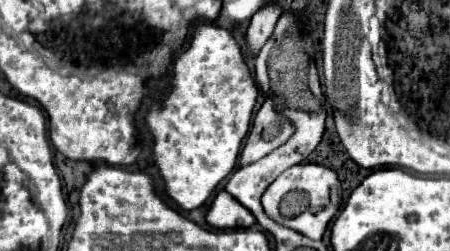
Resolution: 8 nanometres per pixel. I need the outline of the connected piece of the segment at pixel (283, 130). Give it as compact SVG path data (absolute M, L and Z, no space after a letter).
M267 98L265 104L259 108L259 112L253 118L251 132L247 136L247 142L241 152L241 166L253 164L267 156L273 148L279 148L289 136L293 134L293 126L289 120L279 116L275 112L273 100Z

